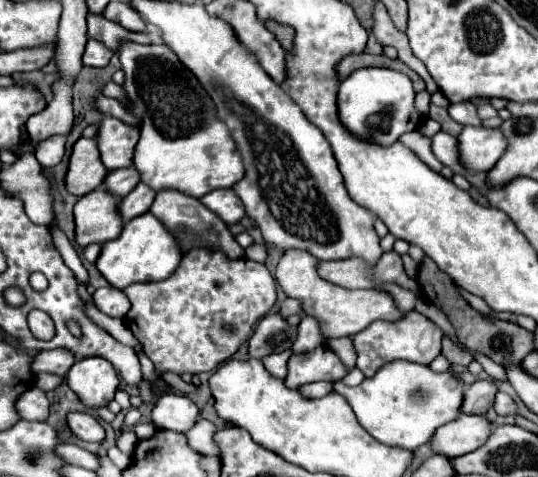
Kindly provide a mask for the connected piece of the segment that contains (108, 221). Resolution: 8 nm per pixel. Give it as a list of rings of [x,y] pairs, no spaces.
[[[94,190],[76,202],[76,242],[82,248],[118,238],[124,226],[118,214],[118,202],[120,198],[106,190]]]

